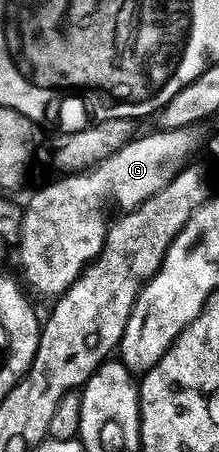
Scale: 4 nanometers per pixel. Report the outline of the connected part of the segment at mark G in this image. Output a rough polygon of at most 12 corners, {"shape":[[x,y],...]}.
{"shape":[[191,128],[131,139],[26,201],[17,251],[41,295],[98,259],[188,167]]}

